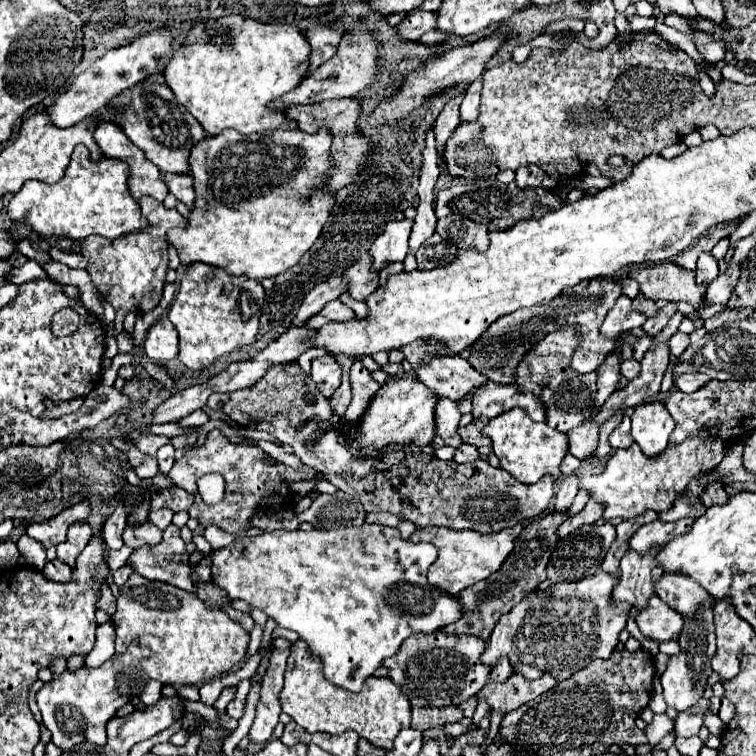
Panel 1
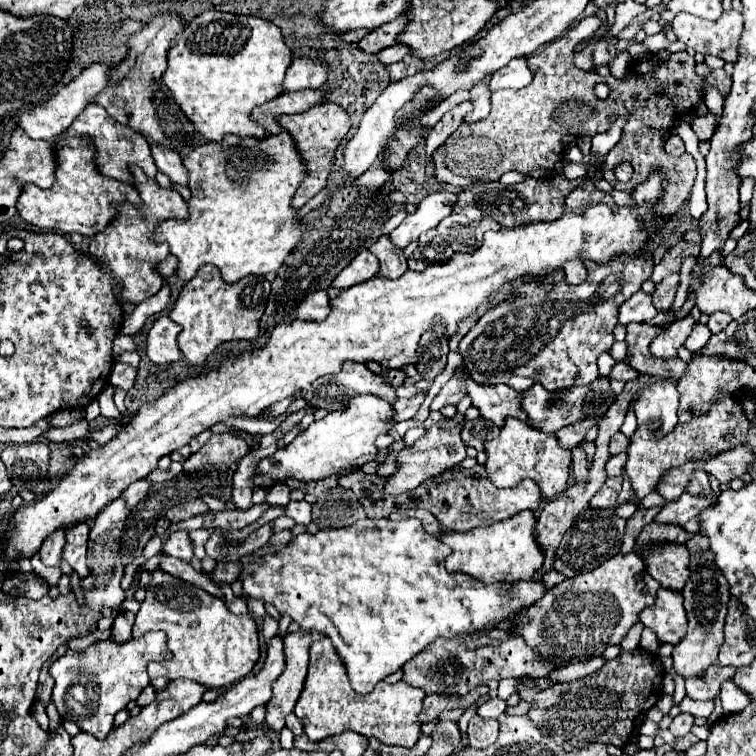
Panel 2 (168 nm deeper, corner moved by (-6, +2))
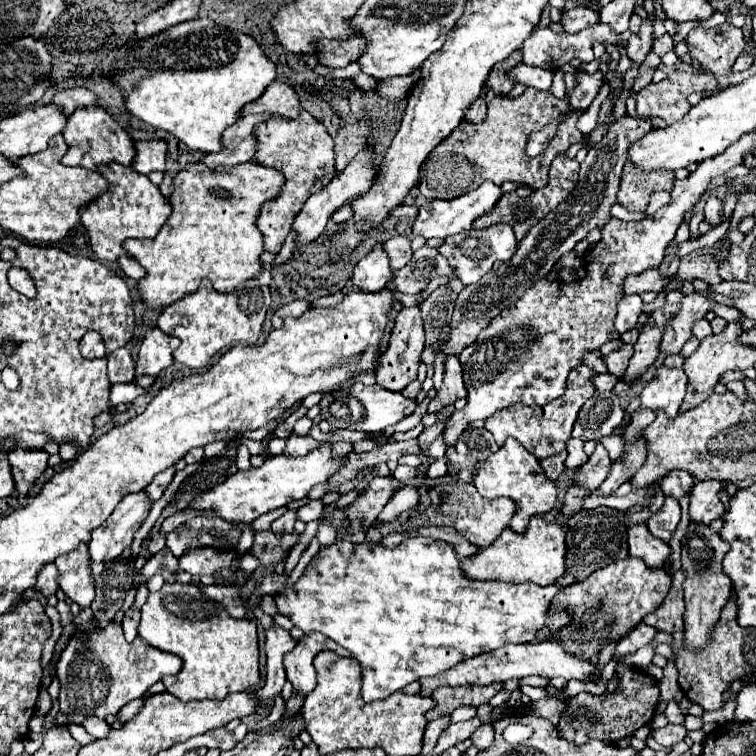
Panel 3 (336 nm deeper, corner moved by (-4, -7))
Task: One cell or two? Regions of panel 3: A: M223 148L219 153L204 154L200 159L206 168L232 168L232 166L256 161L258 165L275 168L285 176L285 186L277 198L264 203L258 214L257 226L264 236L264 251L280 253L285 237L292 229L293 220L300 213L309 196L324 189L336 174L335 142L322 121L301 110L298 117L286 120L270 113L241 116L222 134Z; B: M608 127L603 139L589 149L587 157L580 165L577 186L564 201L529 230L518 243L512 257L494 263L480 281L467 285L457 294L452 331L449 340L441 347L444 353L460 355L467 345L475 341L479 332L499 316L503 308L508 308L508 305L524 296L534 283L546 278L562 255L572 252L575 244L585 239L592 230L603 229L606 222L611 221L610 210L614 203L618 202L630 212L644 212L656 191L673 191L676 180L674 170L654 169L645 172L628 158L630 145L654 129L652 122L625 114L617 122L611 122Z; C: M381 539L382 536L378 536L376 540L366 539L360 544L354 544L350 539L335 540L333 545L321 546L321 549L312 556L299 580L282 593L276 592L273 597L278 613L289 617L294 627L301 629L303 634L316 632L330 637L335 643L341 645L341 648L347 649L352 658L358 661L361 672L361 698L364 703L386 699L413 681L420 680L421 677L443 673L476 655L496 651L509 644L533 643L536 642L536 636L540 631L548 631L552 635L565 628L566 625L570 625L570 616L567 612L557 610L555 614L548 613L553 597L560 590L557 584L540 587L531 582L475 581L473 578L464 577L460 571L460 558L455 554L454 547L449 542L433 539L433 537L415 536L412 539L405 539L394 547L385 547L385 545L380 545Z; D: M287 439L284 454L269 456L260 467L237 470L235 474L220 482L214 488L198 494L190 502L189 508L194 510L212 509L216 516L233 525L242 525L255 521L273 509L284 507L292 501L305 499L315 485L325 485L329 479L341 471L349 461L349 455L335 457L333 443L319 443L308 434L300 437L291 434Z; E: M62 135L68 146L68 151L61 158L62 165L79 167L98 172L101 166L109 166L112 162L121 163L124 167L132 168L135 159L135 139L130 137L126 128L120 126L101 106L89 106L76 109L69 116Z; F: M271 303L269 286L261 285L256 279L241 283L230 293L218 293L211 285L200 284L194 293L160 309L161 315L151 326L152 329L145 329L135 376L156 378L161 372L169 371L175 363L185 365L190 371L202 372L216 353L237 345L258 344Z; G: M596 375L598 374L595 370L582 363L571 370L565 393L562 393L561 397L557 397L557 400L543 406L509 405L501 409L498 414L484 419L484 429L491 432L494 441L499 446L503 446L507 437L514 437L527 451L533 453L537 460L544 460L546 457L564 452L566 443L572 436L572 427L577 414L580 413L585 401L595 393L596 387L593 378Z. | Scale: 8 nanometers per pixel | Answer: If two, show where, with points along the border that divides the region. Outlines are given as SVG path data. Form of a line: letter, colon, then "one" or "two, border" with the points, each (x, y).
A: two, border (273, 115), (253, 130), (256, 137), (253, 159)
B: two, border (627, 157), (619, 177), (619, 187), (616, 192), (617, 201)
C: one
D: two, border (320, 444), (303, 455), (283, 454)
E: one
F: two, border (154, 325), (162, 332), (174, 336), (179, 341), (171, 353), (175, 362)
G: one

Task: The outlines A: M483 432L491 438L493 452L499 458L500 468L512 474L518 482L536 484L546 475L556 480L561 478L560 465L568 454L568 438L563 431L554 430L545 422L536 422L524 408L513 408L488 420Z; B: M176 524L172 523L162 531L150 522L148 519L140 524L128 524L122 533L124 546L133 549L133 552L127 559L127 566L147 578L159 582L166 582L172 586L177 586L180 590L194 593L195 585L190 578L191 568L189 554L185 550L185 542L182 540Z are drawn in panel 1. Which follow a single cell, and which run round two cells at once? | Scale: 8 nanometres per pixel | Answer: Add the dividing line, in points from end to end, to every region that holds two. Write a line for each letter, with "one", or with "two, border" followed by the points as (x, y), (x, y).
A: one
B: two, border (162, 531), (161, 539), (158, 542), (153, 544), (144, 543), (133, 549)

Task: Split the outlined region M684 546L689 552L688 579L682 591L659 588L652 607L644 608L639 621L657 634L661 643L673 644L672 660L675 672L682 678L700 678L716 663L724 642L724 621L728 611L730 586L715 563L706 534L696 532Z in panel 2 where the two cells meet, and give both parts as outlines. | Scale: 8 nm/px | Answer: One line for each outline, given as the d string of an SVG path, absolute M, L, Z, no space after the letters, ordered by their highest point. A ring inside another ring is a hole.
M701 531L691 534L684 546L689 552L688 579L682 589L688 629L681 641L674 644L672 668L679 676L688 679L700 678L709 666L716 663L724 642L724 621L732 595L727 579L715 563L708 536Z
M659 588L652 607L643 609L639 621L655 632L661 643L677 644L688 629L683 592Z

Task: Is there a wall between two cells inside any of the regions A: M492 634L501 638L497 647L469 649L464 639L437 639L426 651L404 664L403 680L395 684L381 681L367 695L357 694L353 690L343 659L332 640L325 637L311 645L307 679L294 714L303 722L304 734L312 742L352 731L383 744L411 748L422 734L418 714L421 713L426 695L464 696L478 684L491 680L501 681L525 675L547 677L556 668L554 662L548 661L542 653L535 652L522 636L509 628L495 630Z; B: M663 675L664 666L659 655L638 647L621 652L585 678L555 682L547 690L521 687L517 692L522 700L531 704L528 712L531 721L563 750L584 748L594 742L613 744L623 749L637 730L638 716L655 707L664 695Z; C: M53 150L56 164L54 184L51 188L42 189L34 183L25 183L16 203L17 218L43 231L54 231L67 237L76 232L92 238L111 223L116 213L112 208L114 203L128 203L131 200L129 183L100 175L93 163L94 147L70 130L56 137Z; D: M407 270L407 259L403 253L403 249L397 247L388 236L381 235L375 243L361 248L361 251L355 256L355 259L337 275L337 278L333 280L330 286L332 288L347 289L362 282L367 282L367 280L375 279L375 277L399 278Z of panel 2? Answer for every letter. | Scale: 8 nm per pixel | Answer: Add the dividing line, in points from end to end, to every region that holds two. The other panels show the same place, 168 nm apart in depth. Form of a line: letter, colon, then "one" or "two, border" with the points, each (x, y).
A: two, border (402, 680), (419, 687), (426, 694)
B: one
C: one
D: two, border (367, 247), (379, 261), (378, 276)

